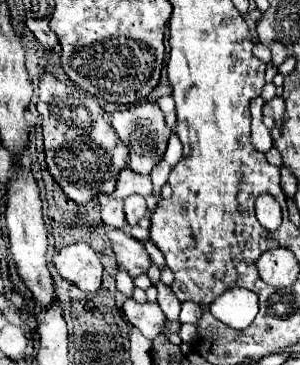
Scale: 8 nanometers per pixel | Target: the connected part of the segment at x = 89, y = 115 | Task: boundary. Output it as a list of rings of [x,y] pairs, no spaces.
[[[53,74],[39,78],[37,112],[41,116],[45,162],[53,180],[75,204],[87,204],[99,194],[113,194],[117,176],[127,166],[127,146],[119,140],[113,126],[105,120],[103,108],[89,96],[77,94],[75,84],[63,82]]]

